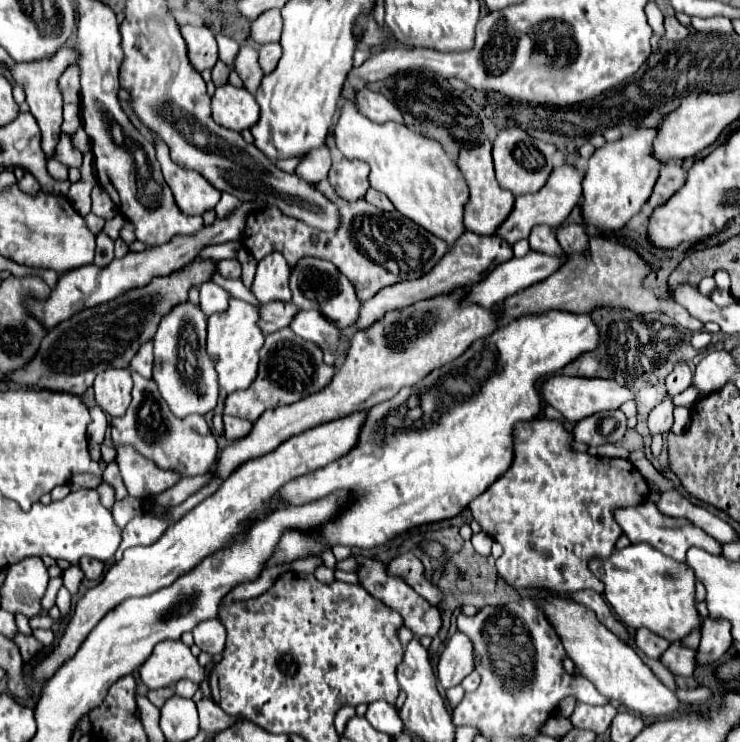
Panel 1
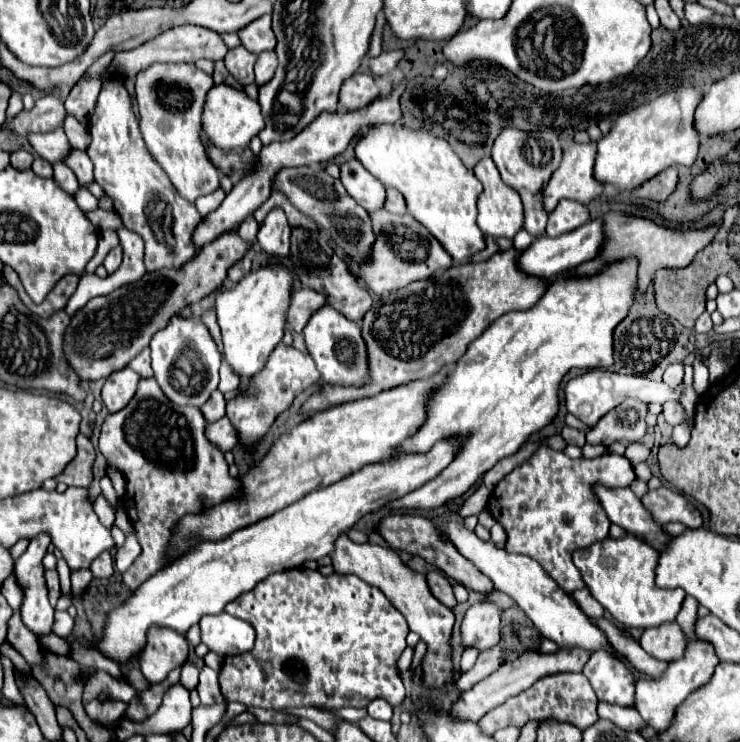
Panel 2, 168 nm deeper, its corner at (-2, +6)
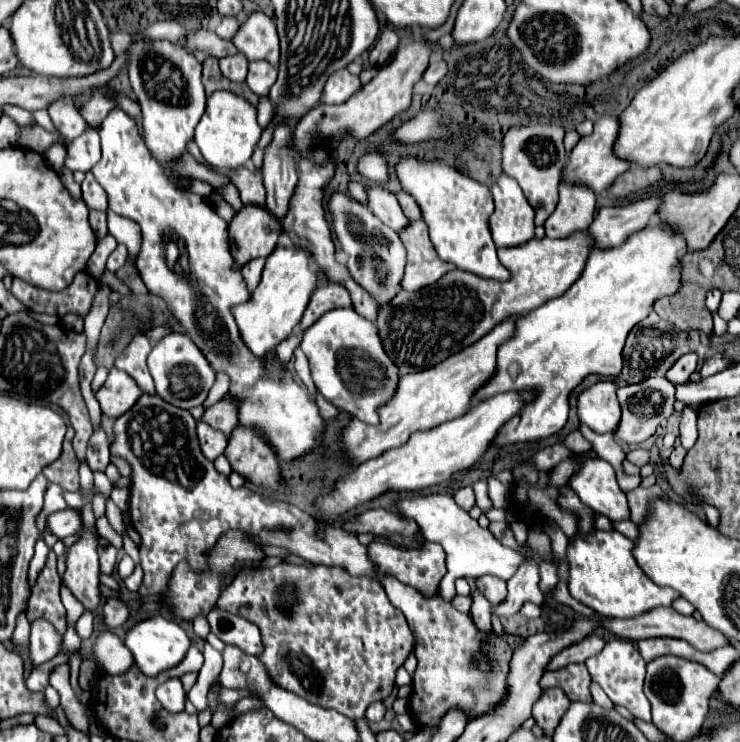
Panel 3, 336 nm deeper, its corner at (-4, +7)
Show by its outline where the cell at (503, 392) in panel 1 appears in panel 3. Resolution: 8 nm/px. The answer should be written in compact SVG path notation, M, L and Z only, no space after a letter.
M649 225L633 233L621 247L593 251L581 277L561 297L517 319L513 339L497 351L497 373L477 391L471 407L505 391L539 389L539 395L501 427L495 445L535 441L557 433L567 423L569 393L587 375L615 377L621 373L621 351L629 331L649 315L649 307L657 299L681 289L681 257L685 253L685 237L671 225Z

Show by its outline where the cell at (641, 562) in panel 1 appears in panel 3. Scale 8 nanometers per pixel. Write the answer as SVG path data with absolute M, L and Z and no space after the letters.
M589 531L573 537L567 547L569 579L567 587L573 599L591 607L605 617L627 619L651 611L655 607L669 607L677 591L655 585L637 565L633 557L633 541L619 531Z

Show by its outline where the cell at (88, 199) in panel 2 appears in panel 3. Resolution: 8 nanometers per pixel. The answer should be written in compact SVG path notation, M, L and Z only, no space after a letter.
M91 211L89 223L91 223L97 239L103 239L107 235L107 215L103 211Z

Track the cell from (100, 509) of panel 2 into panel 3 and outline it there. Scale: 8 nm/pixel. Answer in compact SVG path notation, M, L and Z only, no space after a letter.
M105 515L103 517L99 517L97 519L97 531L99 531L99 535L101 537L105 537L117 551L121 551L123 549L123 539L111 529L111 525L109 525L109 521L105 519Z

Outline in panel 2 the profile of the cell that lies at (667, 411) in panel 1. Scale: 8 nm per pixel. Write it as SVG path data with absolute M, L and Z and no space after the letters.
M673 364L673 366L667 368L665 374L663 374L663 382L665 382L665 384L671 384L673 388L675 388L677 384L681 384L681 380L683 380L683 364Z

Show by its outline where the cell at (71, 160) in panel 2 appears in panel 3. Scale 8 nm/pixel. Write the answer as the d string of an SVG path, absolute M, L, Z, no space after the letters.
M85 173L85 181L81 183L81 191L83 191L83 201L87 203L89 209L107 211L107 195L101 189L101 185L93 179L91 173Z

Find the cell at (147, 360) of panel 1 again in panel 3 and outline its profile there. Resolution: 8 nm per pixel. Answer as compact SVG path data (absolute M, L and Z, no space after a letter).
M137 333L127 345L127 349L115 359L115 369L121 369L127 375L131 375L143 393L155 393L155 387L145 363L149 351L151 351L149 339L143 333Z

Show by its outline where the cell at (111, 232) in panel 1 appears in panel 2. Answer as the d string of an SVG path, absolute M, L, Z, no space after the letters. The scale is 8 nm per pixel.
M103 230L101 236L99 236L99 246L97 246L97 252L93 256L93 262L87 264L87 272L95 272L95 268L105 260L107 252L111 248L115 248L119 244L119 236L115 230Z

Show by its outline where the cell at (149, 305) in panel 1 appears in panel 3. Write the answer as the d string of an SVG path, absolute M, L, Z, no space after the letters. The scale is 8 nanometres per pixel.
M245 205L229 223L235 267L243 267L243 263L257 257L267 257L275 249L281 233L281 223L269 215L267 207Z

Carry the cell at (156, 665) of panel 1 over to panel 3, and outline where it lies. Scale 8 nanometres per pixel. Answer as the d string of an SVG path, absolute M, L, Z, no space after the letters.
M153 615L149 619L135 623L125 635L125 647L131 651L135 665L149 677L155 677L157 673L181 663L189 645L191 643L189 643L187 633L173 619L167 619L163 615Z

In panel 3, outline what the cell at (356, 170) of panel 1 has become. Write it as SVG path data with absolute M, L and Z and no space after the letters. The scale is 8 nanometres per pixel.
M377 185L369 187L367 193L369 193L369 209L387 227L401 233L409 225L409 219L403 215L403 211L399 207L399 201L397 201L397 197L393 193L389 193L387 189L377 187Z

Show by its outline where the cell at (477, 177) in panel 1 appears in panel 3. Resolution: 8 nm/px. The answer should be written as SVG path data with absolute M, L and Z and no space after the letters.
M501 175L491 187L495 213L491 215L491 233L497 247L517 247L535 237L535 211L527 203L521 187L507 175Z

